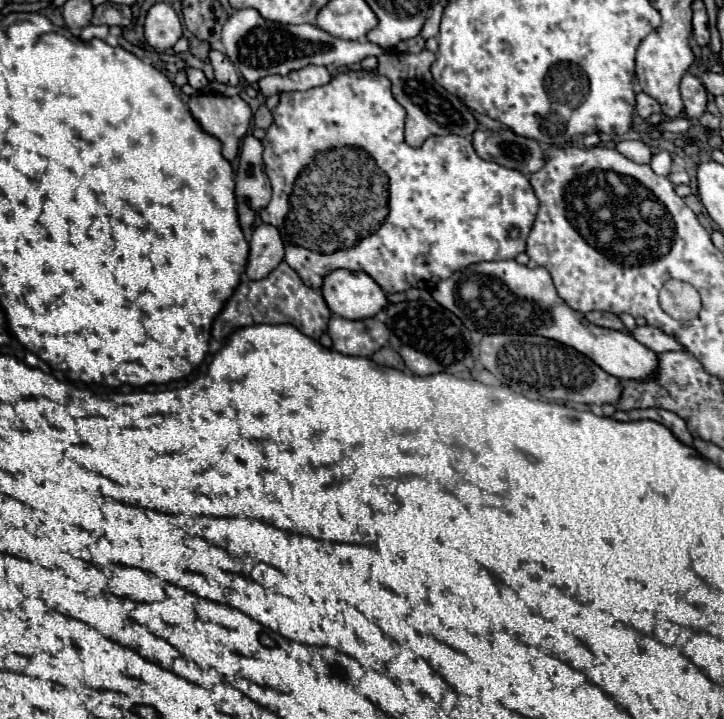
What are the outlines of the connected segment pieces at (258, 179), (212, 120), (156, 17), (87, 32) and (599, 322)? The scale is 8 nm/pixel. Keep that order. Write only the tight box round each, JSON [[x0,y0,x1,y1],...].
[[236,134,272,210],[188,94,252,160],[144,2,182,52],[80,24,108,40],[586,312,624,330]]

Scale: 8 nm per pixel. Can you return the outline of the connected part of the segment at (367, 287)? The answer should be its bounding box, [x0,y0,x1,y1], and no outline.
[322,270,386,320]

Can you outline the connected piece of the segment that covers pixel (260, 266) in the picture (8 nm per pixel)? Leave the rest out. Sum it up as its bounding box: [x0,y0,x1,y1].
[246,224,284,280]

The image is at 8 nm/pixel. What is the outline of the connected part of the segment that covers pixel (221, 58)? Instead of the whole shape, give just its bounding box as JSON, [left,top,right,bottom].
[208,48,240,86]

